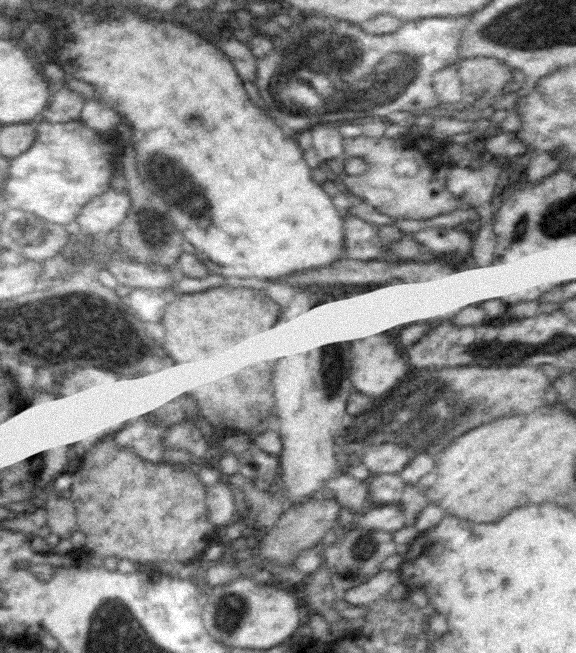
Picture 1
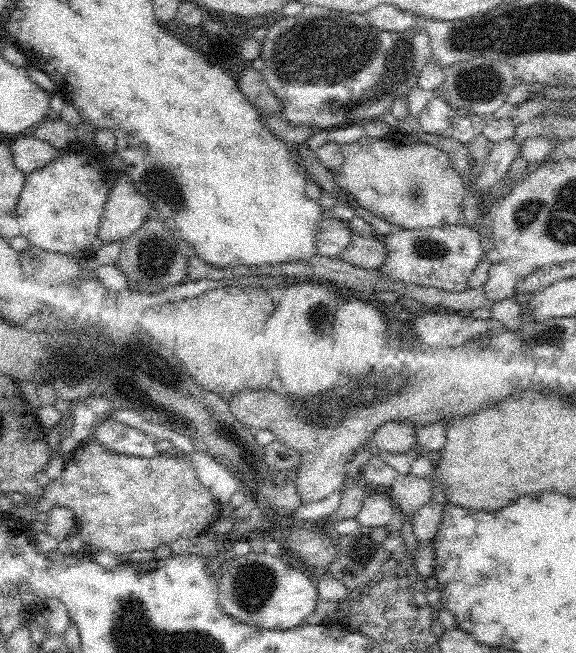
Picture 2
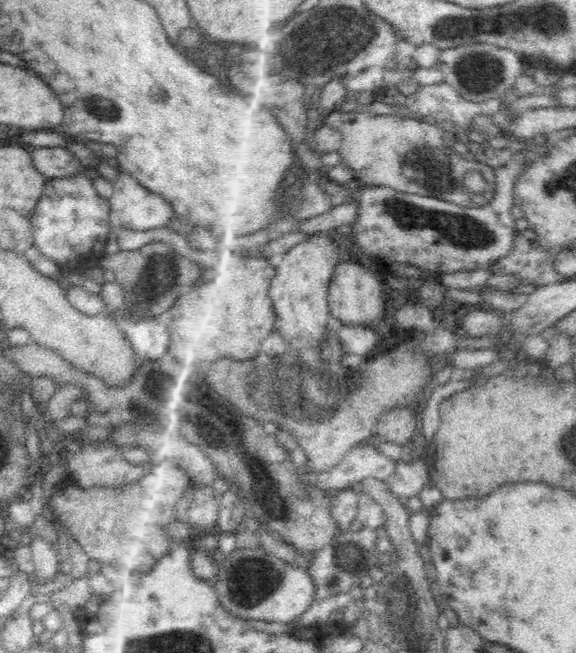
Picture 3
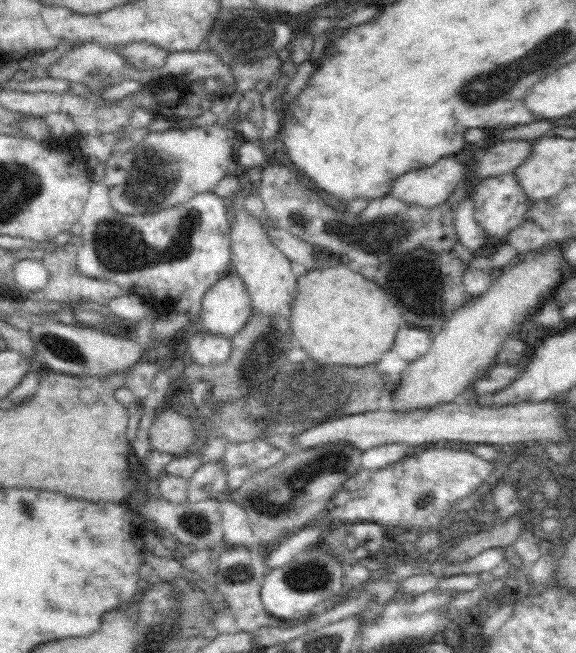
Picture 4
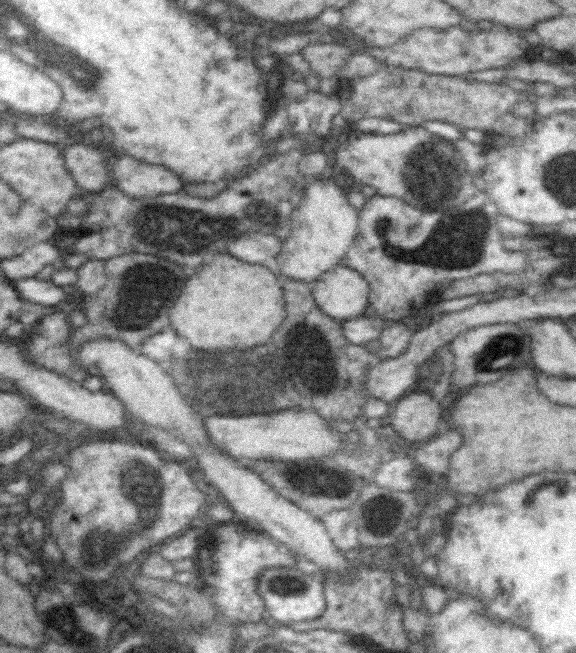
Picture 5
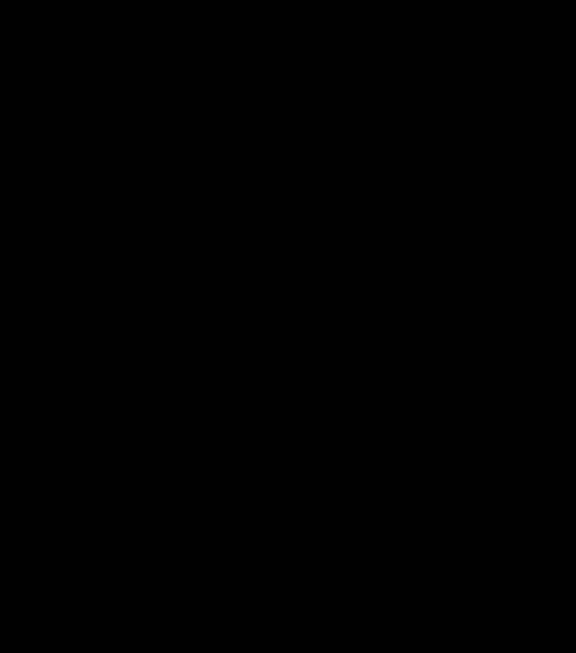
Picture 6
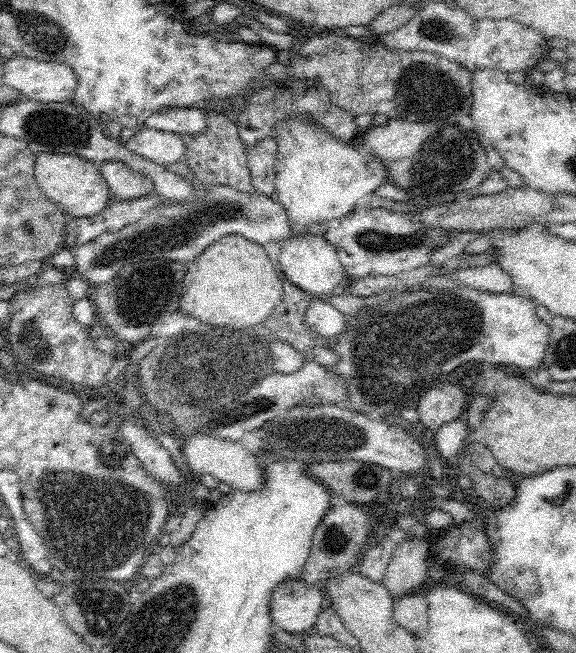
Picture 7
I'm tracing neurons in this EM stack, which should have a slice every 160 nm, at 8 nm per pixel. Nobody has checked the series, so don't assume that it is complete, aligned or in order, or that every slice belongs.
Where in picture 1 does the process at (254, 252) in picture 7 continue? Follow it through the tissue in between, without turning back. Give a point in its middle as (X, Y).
(217, 341)

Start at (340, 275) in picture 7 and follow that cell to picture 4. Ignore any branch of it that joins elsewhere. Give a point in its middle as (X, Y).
(225, 308)

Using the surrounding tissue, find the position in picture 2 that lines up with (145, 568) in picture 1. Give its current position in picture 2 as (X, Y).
(159, 552)

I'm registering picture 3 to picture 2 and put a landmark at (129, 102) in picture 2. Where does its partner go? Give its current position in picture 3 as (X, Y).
(135, 120)

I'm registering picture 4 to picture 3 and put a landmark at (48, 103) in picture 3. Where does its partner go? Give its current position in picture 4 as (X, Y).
(536, 98)

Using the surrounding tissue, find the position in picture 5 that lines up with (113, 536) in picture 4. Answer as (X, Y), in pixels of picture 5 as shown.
(459, 529)

